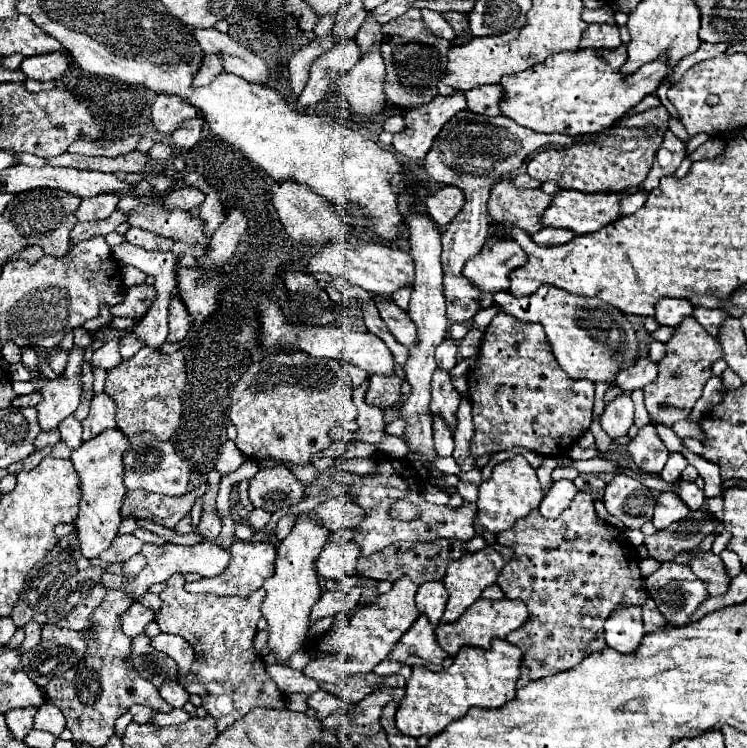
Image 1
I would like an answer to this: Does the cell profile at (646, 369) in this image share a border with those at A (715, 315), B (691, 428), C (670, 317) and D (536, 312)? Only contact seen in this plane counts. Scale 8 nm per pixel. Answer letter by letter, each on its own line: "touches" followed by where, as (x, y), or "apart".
A: apart
B: apart
C: apart
D: touches (625, 368)

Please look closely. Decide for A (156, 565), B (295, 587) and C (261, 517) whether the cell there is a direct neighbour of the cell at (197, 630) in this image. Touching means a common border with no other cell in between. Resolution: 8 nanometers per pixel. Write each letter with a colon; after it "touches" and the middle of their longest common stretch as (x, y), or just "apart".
A: touches (174, 573)
B: touches (263, 600)
C: apart

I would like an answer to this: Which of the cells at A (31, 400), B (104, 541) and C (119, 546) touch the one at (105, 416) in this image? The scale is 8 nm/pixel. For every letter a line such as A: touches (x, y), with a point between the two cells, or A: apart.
A: apart
B: touches (100, 432)
C: apart

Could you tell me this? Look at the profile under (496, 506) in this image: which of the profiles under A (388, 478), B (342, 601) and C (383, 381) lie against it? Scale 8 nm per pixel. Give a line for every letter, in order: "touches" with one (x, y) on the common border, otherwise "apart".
A: touches (476, 515)
B: apart
C: apart

